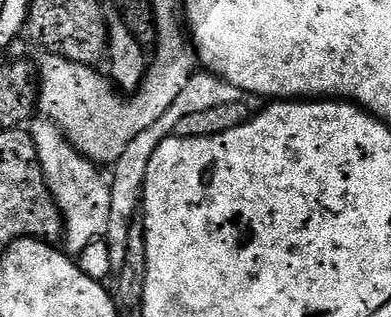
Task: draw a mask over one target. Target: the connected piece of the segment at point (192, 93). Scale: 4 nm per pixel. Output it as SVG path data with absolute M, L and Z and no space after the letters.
M194 72L191 80L187 80L183 92L172 101L170 108L164 113L151 128L141 132L139 136L132 140L131 144L124 149L123 156L111 166L111 177L109 187L111 188L111 220L107 220L107 232L103 241L111 248L111 268L114 272L119 272L127 256L128 237L130 228L135 225L136 214L138 217L141 206L141 199L147 180L147 164L151 164L151 156L155 156L155 148L163 144L163 140L172 138L175 135L175 127L179 125L179 120L191 116L194 112L204 112L206 108L216 108L218 104L235 104L242 101L243 95L235 84L227 84L227 80L220 78L218 74L208 72Z

